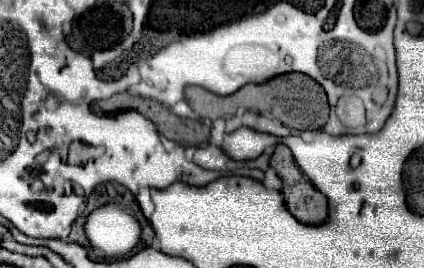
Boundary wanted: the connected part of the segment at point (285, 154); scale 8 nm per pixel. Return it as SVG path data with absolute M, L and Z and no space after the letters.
M284 144L276 146L270 166L284 184L282 194L290 214L304 224L322 224L328 216L328 200L302 178L302 172L294 164L294 158Z

